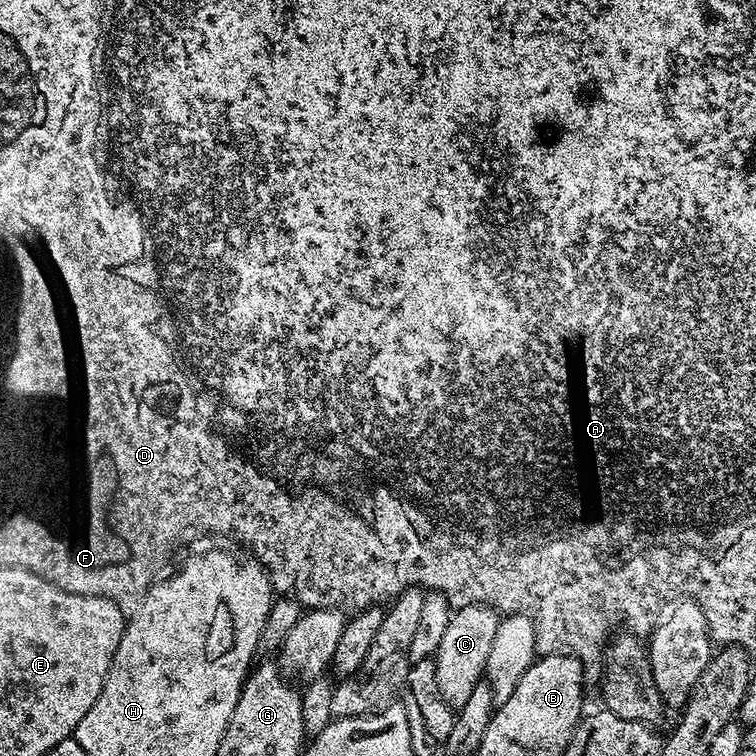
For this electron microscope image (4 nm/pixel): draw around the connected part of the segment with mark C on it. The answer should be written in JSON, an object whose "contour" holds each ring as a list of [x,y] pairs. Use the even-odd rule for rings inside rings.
{"contour":[[[460,604],[451,613],[434,659],[438,690],[453,710],[466,706],[466,698],[470,698],[474,686],[485,675],[484,667],[490,658],[490,646],[494,646],[494,634],[500,621],[501,617],[491,604]]]}

